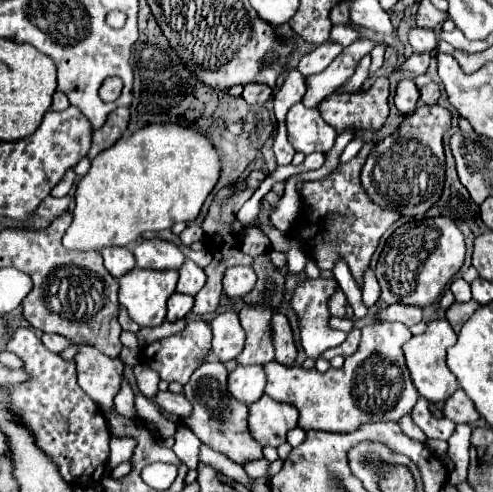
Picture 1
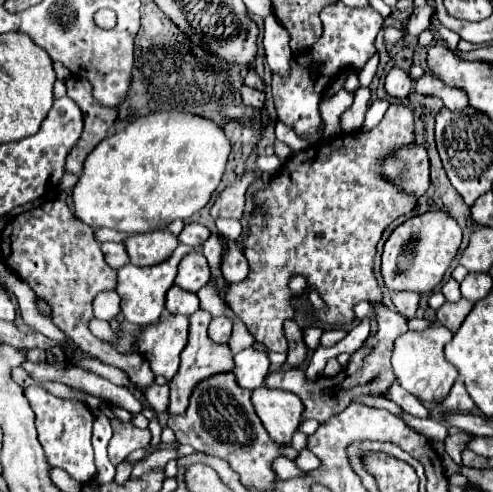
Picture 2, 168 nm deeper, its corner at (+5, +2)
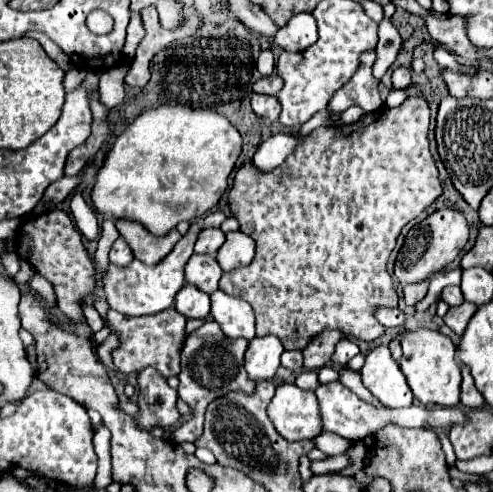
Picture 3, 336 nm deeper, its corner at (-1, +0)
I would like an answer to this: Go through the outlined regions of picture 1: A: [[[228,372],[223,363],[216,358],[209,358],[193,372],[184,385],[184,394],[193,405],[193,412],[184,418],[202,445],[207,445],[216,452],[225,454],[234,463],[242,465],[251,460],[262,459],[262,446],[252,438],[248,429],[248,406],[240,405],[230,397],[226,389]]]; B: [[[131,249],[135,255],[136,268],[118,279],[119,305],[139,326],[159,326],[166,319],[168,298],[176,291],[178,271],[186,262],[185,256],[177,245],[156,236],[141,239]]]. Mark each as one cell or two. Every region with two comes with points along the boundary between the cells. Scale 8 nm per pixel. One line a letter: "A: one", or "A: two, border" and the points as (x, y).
A: one
B: two, border (136, 267), (160, 270), (174, 269), (177, 271)

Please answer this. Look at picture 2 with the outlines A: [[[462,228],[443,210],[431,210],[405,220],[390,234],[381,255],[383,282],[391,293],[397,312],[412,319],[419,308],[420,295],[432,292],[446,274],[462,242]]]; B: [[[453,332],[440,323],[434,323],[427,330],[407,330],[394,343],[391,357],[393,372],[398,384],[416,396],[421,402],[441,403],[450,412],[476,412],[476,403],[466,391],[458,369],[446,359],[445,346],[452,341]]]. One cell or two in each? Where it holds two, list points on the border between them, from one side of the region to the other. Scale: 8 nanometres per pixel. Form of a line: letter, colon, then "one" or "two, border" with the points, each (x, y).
A: two, border (391, 291), (407, 290), (421, 294)
B: two, border (458, 374), (447, 396), (441, 403)

